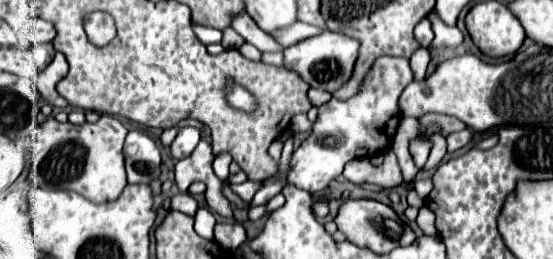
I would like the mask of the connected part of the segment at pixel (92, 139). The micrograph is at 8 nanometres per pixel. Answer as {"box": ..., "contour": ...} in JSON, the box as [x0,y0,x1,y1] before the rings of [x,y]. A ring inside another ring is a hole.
{"box":[29,115,127,203],"contour":[[[101,115],[97,123],[59,123],[47,117],[45,123],[35,127],[31,145],[31,173],[29,183],[43,189],[67,189],[81,193],[93,203],[107,203],[121,195],[127,185],[123,163],[123,141],[127,129],[113,115]]]}

